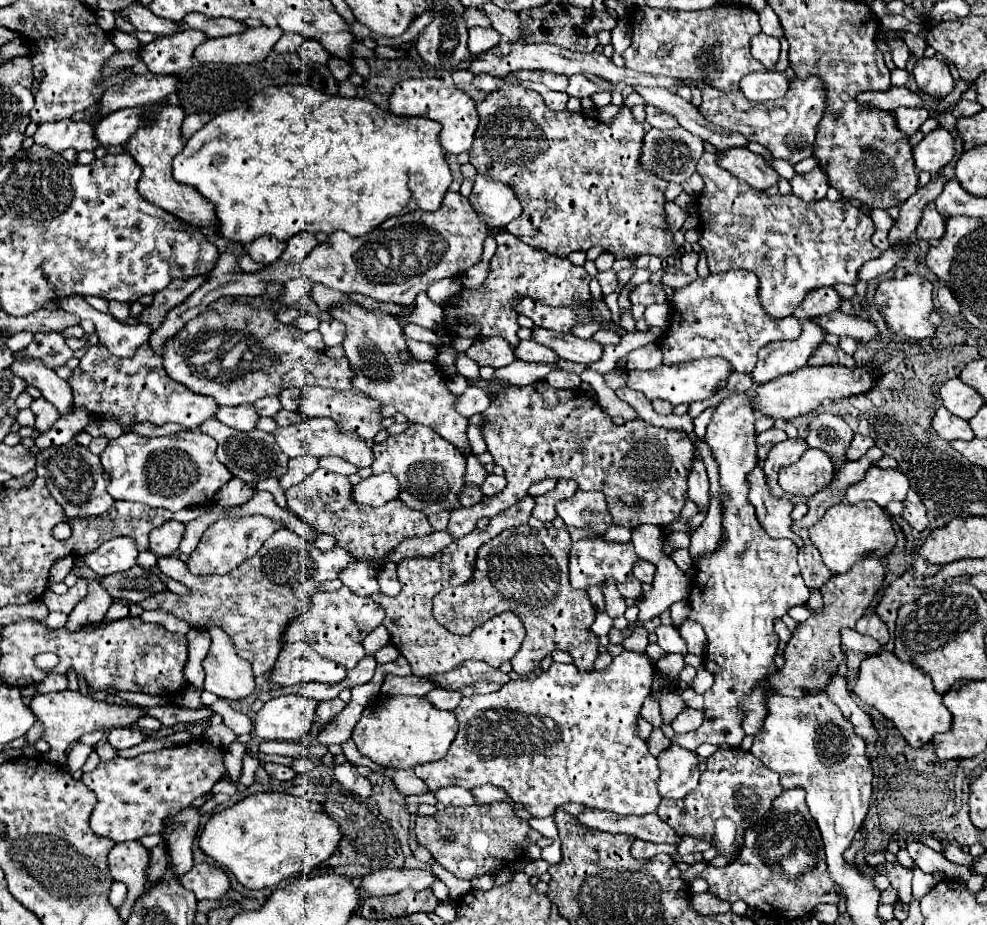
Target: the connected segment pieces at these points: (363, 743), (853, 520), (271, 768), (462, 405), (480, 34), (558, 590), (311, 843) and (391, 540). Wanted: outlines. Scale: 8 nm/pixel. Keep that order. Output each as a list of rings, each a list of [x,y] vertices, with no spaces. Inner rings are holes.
[[[397,696],[375,700],[367,710],[363,710],[361,720],[353,728],[353,742],[359,752],[375,764],[389,770],[399,770],[441,760],[455,740],[455,734],[457,720],[453,712],[439,712],[437,708],[431,708],[427,698]]]
[[[871,500],[857,502],[857,504],[835,504],[831,506],[825,516],[809,528],[809,538],[813,546],[821,552],[823,564],[833,574],[843,574],[855,564],[859,558],[875,554],[879,558],[887,556],[895,546],[895,532],[891,528],[891,520],[881,506]]]
[[[263,764],[265,772],[275,778],[275,780],[291,780],[295,778],[295,770],[291,766],[281,766],[281,764]]]
[[[467,388],[457,400],[455,400],[455,410],[465,416],[467,420],[487,408],[487,396],[479,392],[479,388]]]
[[[471,28],[469,30],[469,42],[467,42],[469,54],[477,56],[477,54],[485,52],[487,48],[493,48],[499,42],[499,38],[501,36],[493,28],[489,28],[489,30],[485,30],[485,28]]]
[[[517,526],[503,530],[485,542],[477,552],[477,564],[471,580],[457,588],[445,588],[433,600],[433,616],[449,632],[467,636],[479,624],[509,610],[519,616],[525,626],[521,650],[511,658],[511,666],[519,676],[531,674],[553,650],[569,652],[573,664],[583,672],[593,672],[599,654],[599,638],[589,630],[595,622],[595,608],[585,590],[569,584],[569,530]]]
[[[261,792],[209,818],[199,838],[201,850],[235,874],[245,888],[273,888],[281,880],[311,874],[341,842],[339,824],[301,796]]]
[[[315,470],[301,484],[285,492],[287,508],[303,518],[315,532],[331,534],[335,538],[335,546],[355,556],[355,560],[363,560],[367,564],[381,564],[383,558],[393,552],[403,540],[427,536],[433,532],[427,516],[423,512],[407,508],[401,500],[389,500],[379,508],[361,506],[351,498],[351,490],[353,486],[347,476],[327,470]]]

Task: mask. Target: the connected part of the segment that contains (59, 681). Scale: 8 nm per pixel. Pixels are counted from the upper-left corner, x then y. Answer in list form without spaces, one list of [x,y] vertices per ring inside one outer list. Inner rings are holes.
[[[47,674],[47,678],[37,684],[37,692],[39,694],[47,694],[47,692],[61,692],[61,690],[67,690],[67,676],[61,676],[61,674]]]

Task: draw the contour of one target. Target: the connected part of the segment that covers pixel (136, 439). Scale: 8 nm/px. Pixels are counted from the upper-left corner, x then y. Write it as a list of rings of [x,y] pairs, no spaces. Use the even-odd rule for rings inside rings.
[[[123,432],[111,440],[101,454],[101,464],[111,476],[107,492],[115,500],[141,502],[153,508],[167,508],[171,512],[207,506],[215,492],[233,476],[217,460],[217,444],[203,432],[177,432],[161,438],[145,438],[135,432]]]

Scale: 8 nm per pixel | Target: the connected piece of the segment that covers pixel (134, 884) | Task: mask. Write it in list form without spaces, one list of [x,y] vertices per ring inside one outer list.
[[[141,842],[115,844],[109,856],[109,868],[113,880],[125,882],[129,888],[127,900],[133,906],[135,898],[145,890],[147,868],[149,868],[149,850]]]

